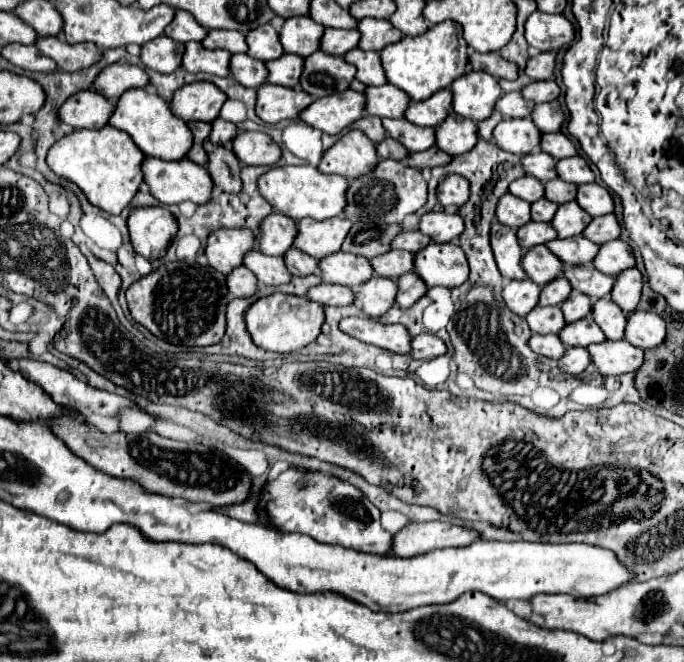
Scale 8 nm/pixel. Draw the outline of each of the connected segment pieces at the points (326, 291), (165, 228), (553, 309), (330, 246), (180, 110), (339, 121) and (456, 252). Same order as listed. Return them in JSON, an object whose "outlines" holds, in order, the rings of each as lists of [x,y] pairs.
{"outlines":[[[[320,284],[308,290],[308,298],[314,302],[320,302],[324,306],[348,306],[354,302],[356,292],[348,286],[340,286],[340,284]]],[[[160,206],[152,208],[136,208],[128,218],[130,240],[136,254],[158,260],[166,254],[170,242],[178,232],[178,222],[172,212]]],[[[536,306],[536,310],[526,316],[526,320],[530,324],[530,330],[536,334],[558,334],[566,326],[566,320],[558,306]]],[[[340,216],[328,218],[324,222],[302,218],[298,222],[298,236],[294,246],[314,258],[326,258],[330,254],[340,252],[342,242],[350,228],[352,228],[352,222]]],[[[192,82],[182,86],[174,94],[170,106],[172,106],[172,112],[184,118],[186,122],[190,120],[214,122],[220,116],[222,104],[226,100],[228,96],[212,82]]],[[[346,90],[314,100],[314,104],[300,114],[300,120],[324,134],[340,134],[346,126],[366,116],[364,106],[366,96],[362,92]]],[[[430,244],[416,254],[414,272],[428,286],[456,288],[468,280],[468,260],[458,244]]]]}

